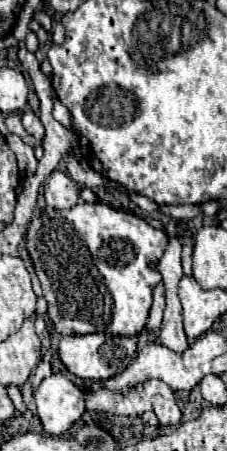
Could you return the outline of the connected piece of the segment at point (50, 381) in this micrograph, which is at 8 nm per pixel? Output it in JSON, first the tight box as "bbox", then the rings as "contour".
{"bbox":[35,373,83,435],"contour":[[[63,373],[45,377],[35,391],[37,415],[49,435],[63,435],[83,415],[83,389]]]}

